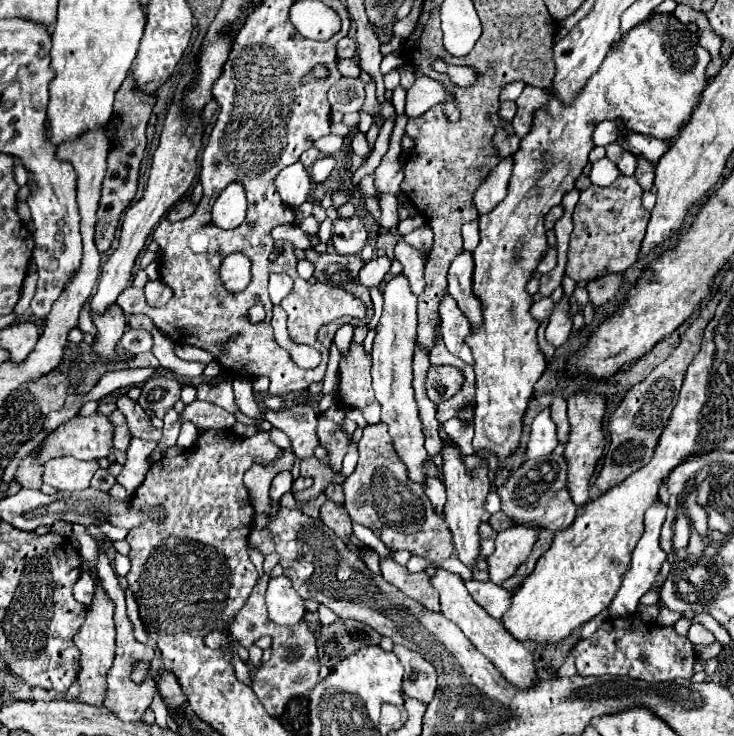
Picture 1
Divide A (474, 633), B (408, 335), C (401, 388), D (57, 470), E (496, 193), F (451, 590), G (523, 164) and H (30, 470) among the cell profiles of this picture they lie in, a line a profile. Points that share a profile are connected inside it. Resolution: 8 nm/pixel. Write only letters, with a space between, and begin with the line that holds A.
A F
B C
D
E
G
H

